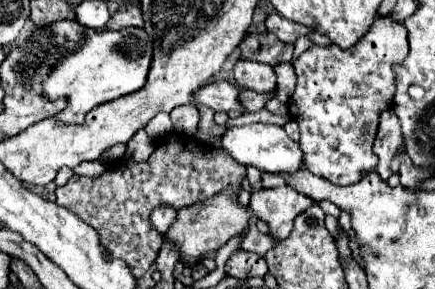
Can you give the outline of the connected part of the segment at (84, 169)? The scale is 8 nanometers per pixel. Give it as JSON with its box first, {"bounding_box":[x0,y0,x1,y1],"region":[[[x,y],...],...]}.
{"bounding_box":[73,159,109,177],"region":[[[97,159],[97,161],[87,161],[87,163],[79,165],[79,167],[75,167],[73,171],[75,171],[77,175],[85,175],[85,177],[101,177],[107,169],[109,169],[107,163],[103,163],[103,161]]]}

